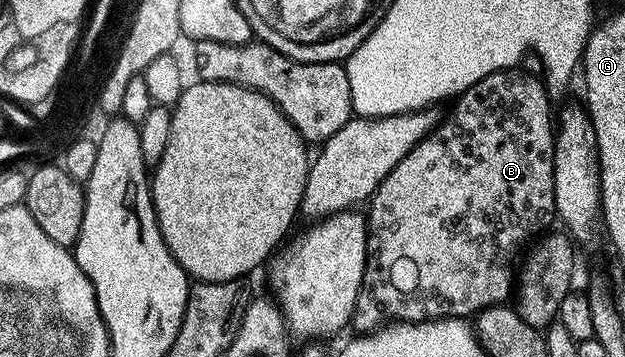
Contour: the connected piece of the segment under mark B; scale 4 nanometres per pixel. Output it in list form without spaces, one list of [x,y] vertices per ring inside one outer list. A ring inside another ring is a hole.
[[[512,68],[510,70],[498,70],[489,76],[485,76],[481,80],[477,80],[477,84],[473,84],[454,99],[453,105],[455,105],[455,107],[452,108],[451,115],[447,118],[447,123],[445,123],[444,126],[443,123],[436,125],[435,129],[428,134],[427,138],[418,142],[413,148],[413,152],[409,152],[409,156],[405,156],[405,160],[401,160],[401,164],[397,164],[397,168],[393,168],[393,172],[389,172],[389,176],[385,176],[385,180],[375,189],[375,193],[371,195],[369,205],[366,207],[368,210],[365,210],[367,220],[367,267],[363,273],[363,283],[357,296],[355,315],[351,317],[350,321],[352,327],[356,326],[356,328],[359,329],[356,331],[358,331],[360,335],[372,333],[388,324],[394,324],[396,322],[435,322],[439,318],[466,319],[468,316],[477,315],[479,311],[487,309],[490,306],[506,303],[508,301],[507,297],[509,297],[509,299],[512,297],[513,291],[517,286],[517,267],[520,265],[525,251],[551,226],[549,225],[550,222],[552,221],[554,223],[557,218],[555,212],[555,189],[553,188],[553,156],[555,155],[555,131],[557,126],[553,121],[553,110],[551,114],[551,98],[547,95],[548,87],[545,85],[544,79],[542,77],[539,78],[534,78],[533,75],[526,74],[523,68]]]

